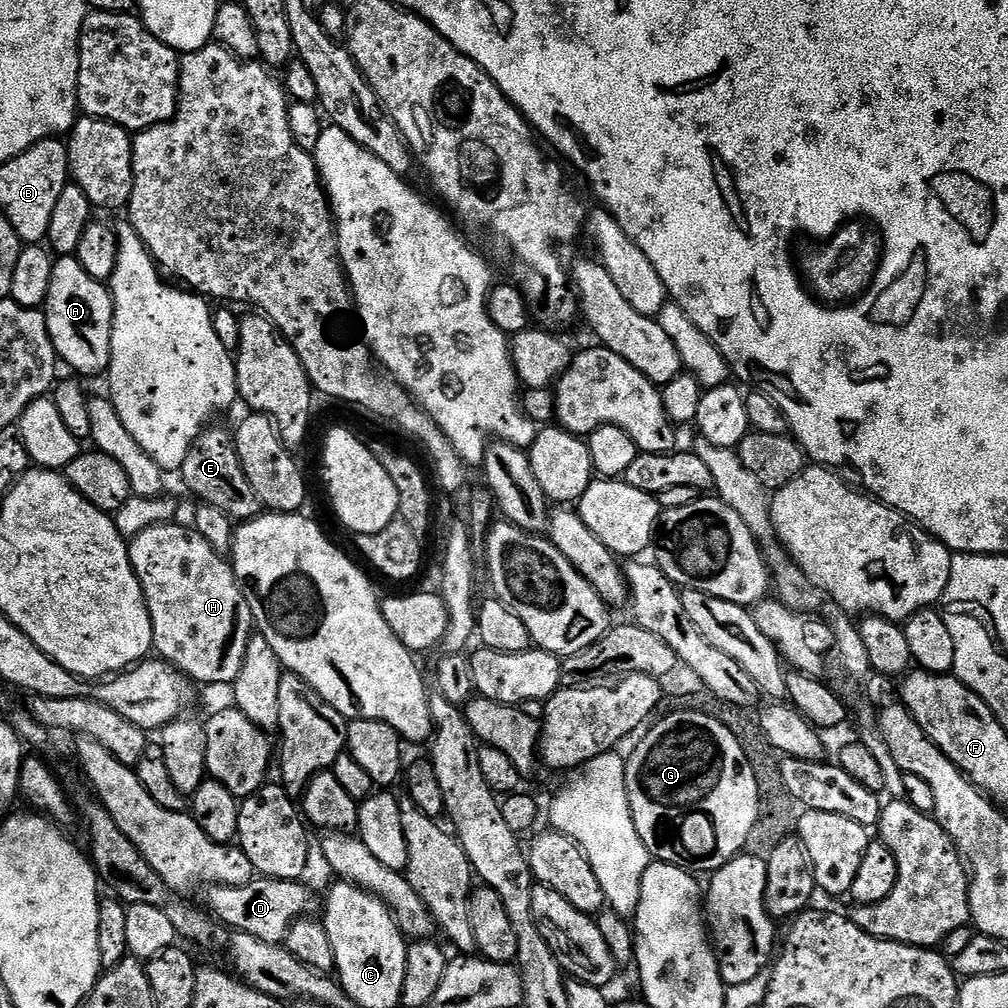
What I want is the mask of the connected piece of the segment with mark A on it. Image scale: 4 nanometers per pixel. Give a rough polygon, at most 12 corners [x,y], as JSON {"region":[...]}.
{"region":[[75,256],[42,305],[57,357],[84,376],[112,361],[112,294]]}

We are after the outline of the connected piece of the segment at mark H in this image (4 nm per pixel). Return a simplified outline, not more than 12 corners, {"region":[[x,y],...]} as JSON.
{"region":[[178,523],[131,537],[159,659],[236,683],[250,606],[231,563]]}

